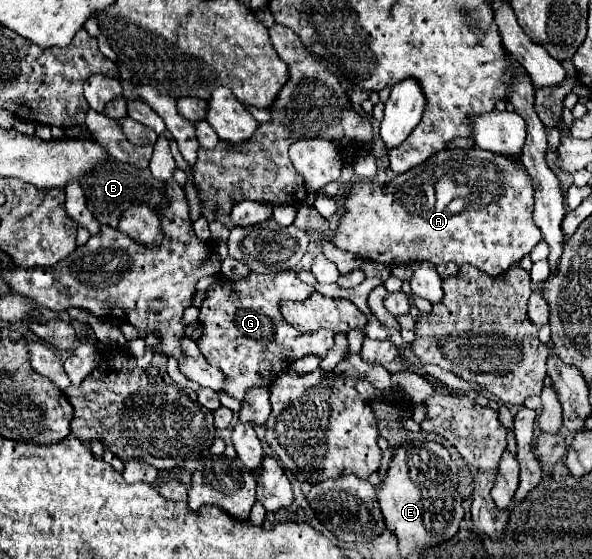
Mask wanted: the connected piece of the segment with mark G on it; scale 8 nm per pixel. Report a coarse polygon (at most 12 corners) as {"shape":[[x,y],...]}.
{"shape":[[298,273],[218,275],[206,291],[198,343],[244,399],[304,355],[280,299],[306,299]]}

